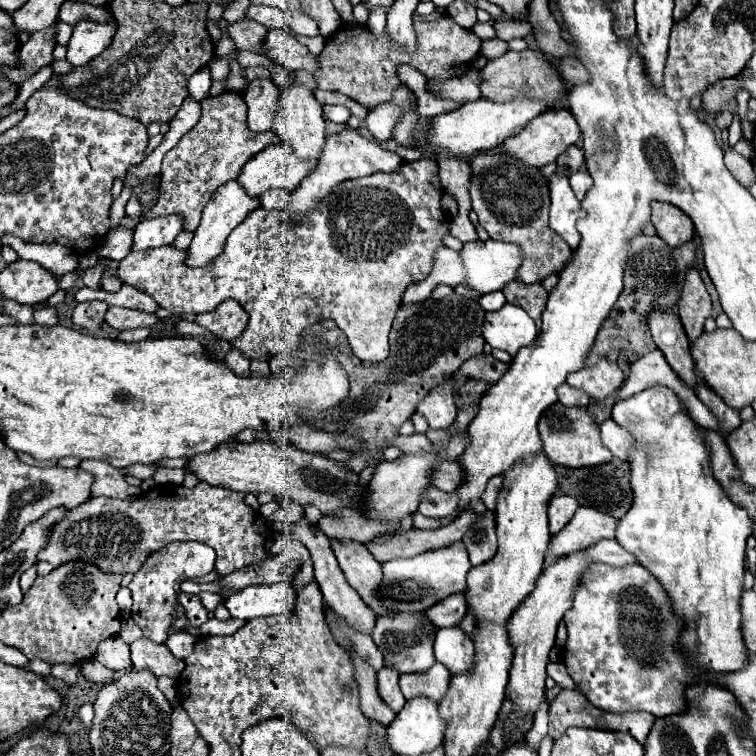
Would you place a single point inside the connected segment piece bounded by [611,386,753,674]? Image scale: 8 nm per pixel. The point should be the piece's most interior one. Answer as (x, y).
(681, 527)

